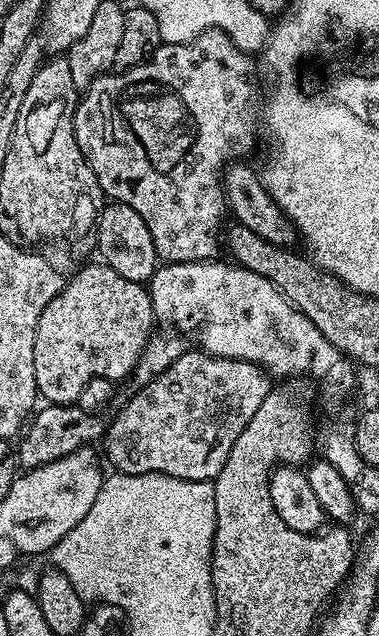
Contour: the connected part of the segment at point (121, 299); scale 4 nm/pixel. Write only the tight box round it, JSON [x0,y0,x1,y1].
[33,262,153,404]

